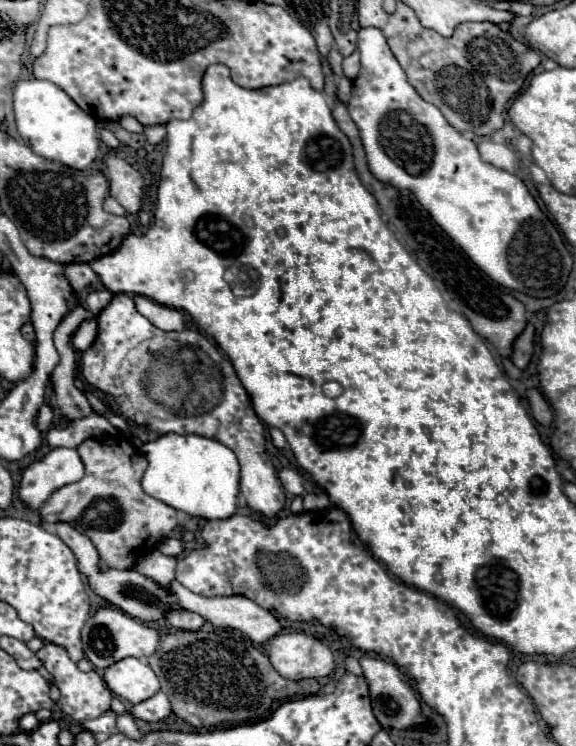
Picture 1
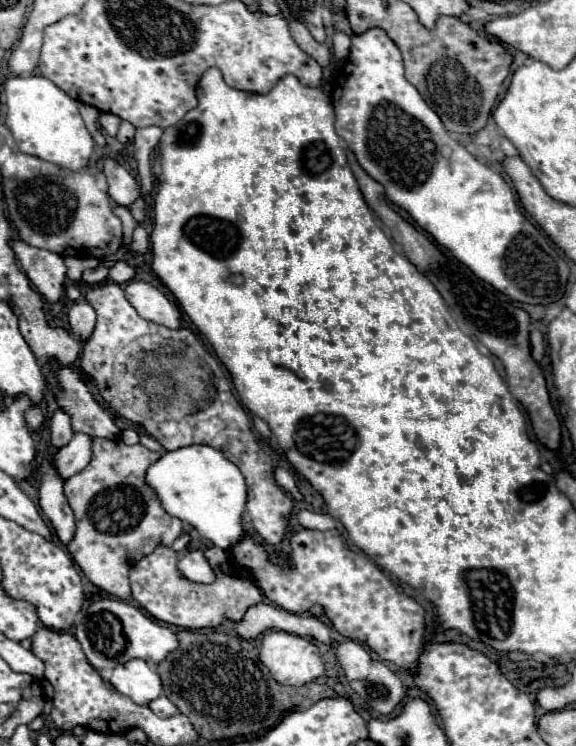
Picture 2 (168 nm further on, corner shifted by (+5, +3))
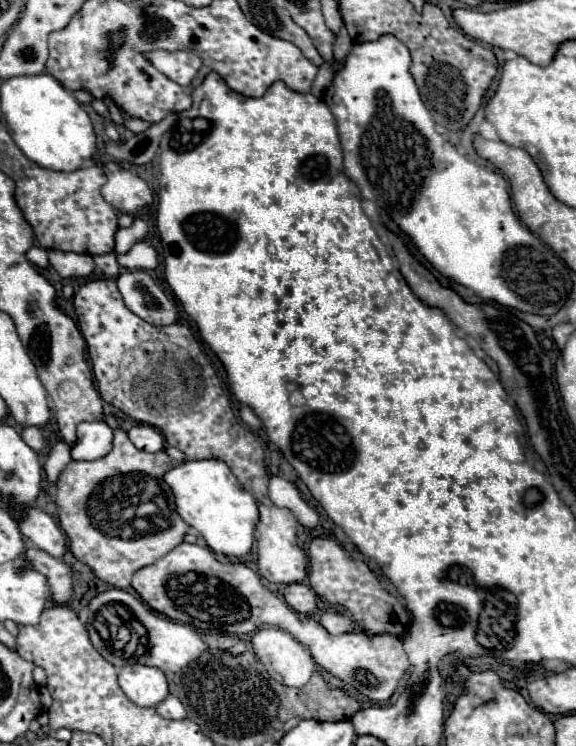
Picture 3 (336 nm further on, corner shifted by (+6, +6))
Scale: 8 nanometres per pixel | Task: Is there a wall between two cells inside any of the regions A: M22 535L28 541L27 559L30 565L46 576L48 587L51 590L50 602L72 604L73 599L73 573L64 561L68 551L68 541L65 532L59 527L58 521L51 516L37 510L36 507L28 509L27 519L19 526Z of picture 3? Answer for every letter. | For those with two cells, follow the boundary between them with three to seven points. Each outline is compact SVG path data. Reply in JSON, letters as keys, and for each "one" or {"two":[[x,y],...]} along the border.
{"A":{"two":[[28,546],[38,547],[53,557],[62,559]]}}

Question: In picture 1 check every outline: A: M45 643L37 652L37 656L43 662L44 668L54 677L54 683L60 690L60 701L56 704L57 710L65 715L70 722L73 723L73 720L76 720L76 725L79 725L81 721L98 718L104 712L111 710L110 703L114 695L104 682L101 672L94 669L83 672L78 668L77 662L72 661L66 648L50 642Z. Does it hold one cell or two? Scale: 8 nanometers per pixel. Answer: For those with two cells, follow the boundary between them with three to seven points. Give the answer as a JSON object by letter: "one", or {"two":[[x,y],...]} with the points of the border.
{"A":"one"}

